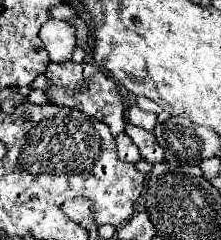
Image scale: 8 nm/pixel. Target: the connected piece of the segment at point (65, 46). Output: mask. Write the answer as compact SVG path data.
M47 20L41 30L39 38L49 52L51 62L67 62L75 50L75 28L63 20Z

